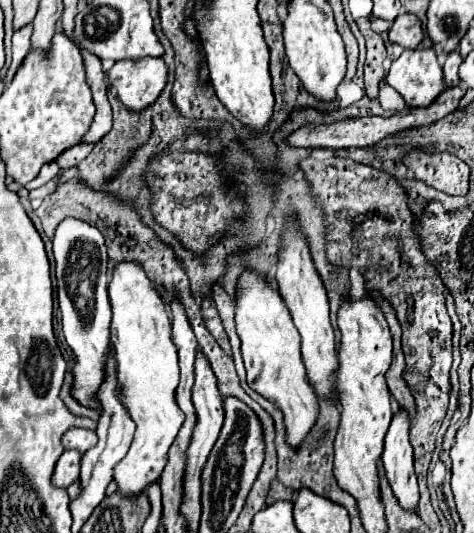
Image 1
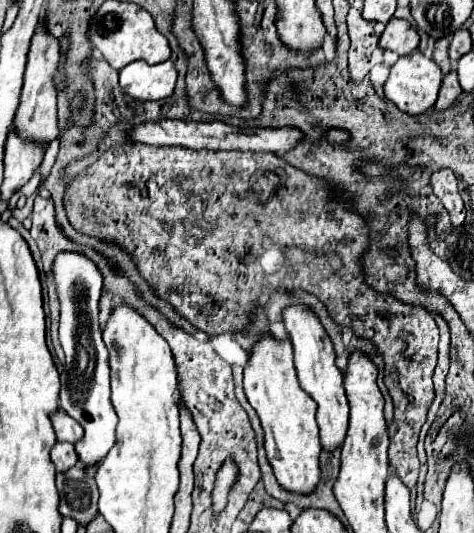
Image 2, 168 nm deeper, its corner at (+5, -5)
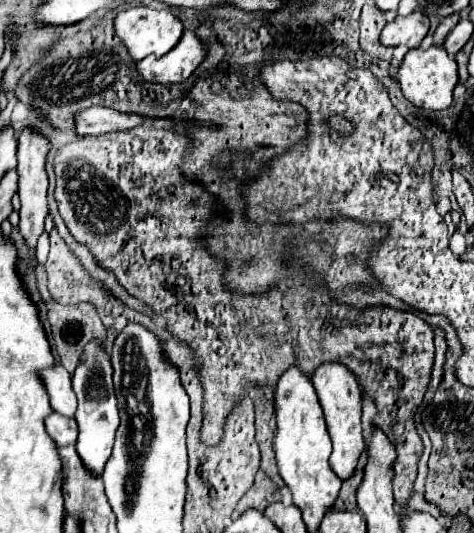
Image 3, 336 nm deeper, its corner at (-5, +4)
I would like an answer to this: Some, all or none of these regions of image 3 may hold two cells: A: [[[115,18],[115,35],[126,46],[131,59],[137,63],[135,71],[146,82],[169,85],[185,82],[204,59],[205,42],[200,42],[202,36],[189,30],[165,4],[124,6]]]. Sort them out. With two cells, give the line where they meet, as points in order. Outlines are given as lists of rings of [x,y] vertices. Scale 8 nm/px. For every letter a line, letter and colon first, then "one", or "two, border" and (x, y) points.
A: two, border (187, 27), (172, 49), (160, 57), (152, 54), (146, 55), (137, 63)

